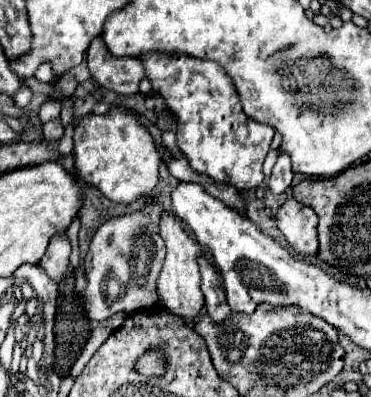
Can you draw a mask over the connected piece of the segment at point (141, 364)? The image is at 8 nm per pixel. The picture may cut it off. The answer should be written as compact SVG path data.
M149 349L145 351L133 365L133 369L145 377L155 377L155 375L163 375L167 367L167 359L163 355L163 351L159 349Z

